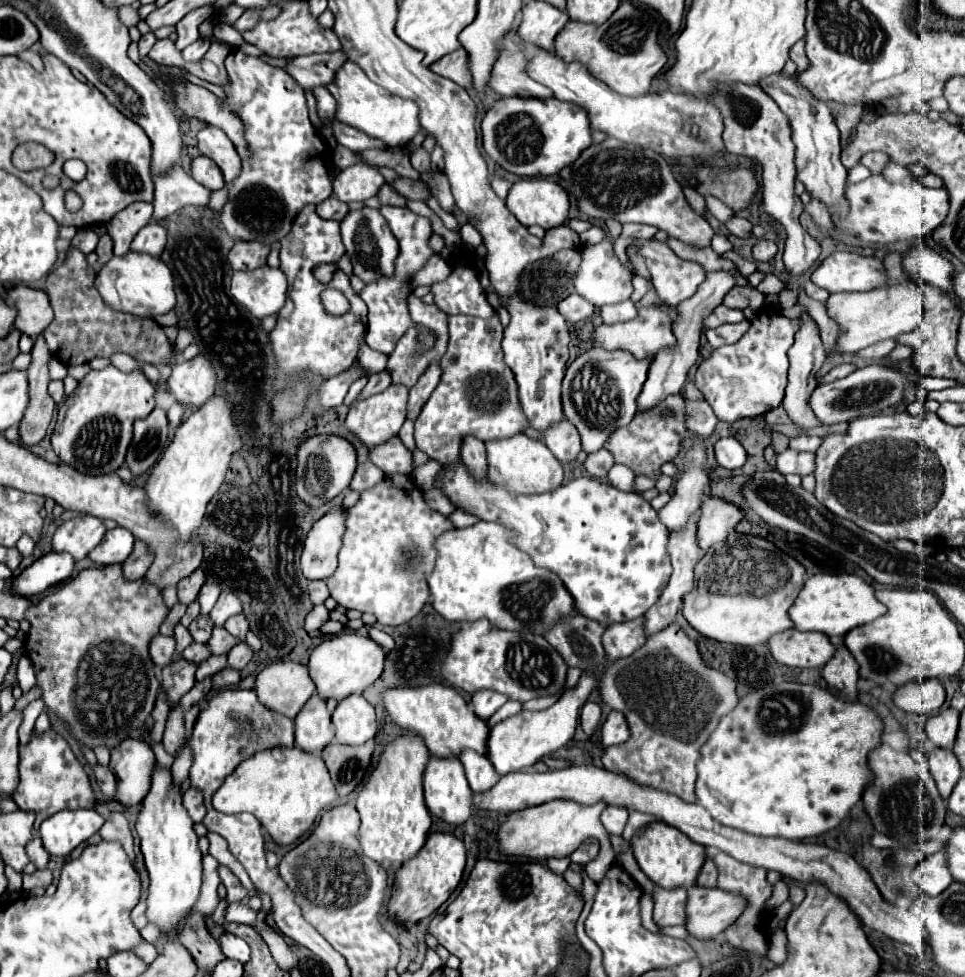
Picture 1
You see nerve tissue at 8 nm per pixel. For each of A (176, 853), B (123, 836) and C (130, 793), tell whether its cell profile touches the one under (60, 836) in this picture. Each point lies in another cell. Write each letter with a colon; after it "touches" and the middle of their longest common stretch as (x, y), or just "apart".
A: apart
B: touches (102, 825)
C: apart

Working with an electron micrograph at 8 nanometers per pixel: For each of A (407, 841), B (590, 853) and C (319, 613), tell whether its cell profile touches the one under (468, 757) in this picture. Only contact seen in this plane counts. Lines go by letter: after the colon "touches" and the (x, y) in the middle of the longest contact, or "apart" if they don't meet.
A: apart
B: apart
C: apart

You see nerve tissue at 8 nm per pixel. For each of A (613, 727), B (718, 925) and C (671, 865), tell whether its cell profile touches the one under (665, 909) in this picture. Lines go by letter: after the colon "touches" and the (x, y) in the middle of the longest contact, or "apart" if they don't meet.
A: apart
B: touches (685, 907)
C: touches (670, 889)

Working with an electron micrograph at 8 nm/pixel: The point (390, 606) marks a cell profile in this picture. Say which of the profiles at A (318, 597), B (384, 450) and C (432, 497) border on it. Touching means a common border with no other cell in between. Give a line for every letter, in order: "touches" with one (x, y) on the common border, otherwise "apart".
A: touches (326, 587)
B: touches (399, 473)
C: touches (430, 507)

